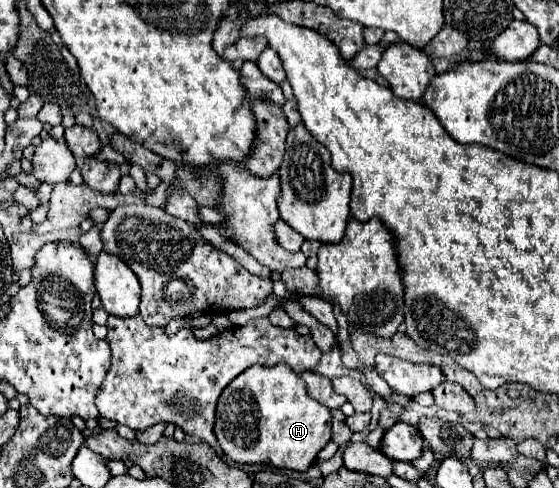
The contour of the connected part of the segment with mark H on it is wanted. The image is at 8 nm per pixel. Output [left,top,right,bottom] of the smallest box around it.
[213,366,331,472]

